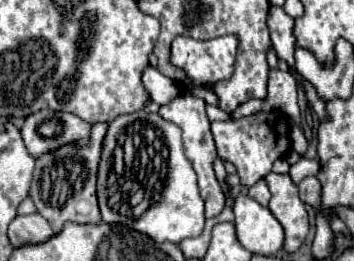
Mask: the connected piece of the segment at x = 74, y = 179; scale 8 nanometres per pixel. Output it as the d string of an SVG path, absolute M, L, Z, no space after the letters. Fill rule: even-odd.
M95 123L91 131L91 143L87 147L65 145L53 153L45 153L35 161L35 175L31 183L31 199L39 213L47 219L53 233L57 235L65 223L101 223L95 183L97 183L97 163L101 155L103 137L107 133L107 123Z

